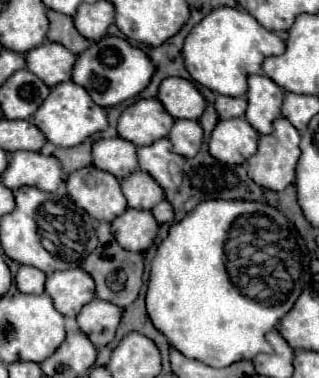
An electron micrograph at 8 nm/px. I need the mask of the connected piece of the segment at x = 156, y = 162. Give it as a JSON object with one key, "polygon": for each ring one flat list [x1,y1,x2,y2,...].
{"polygon":[[161,138,151,146,137,148,139,168,145,170,165,192,179,190,183,180,183,162,185,158,171,150,171,142]]}

